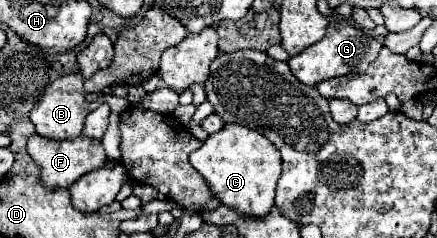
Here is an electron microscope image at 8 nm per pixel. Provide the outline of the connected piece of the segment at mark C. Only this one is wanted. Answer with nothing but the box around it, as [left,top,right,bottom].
[190,125,282,217]

